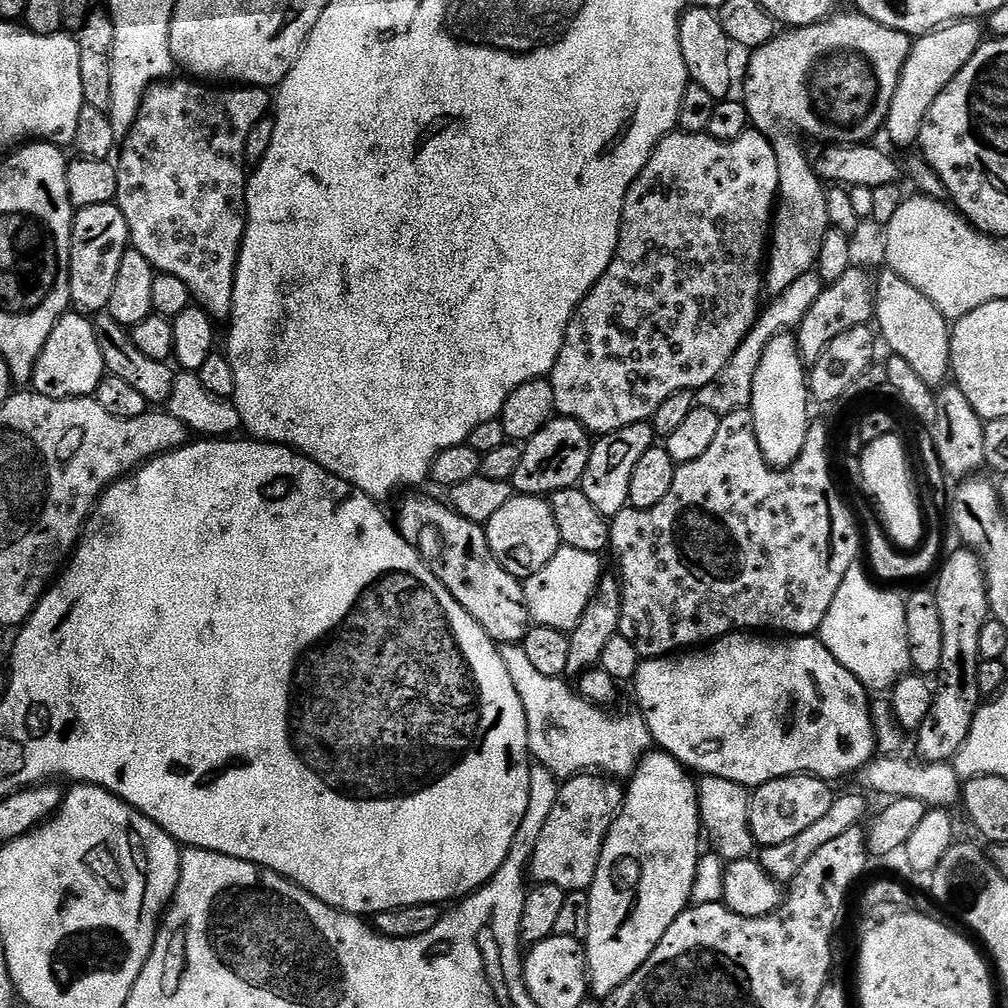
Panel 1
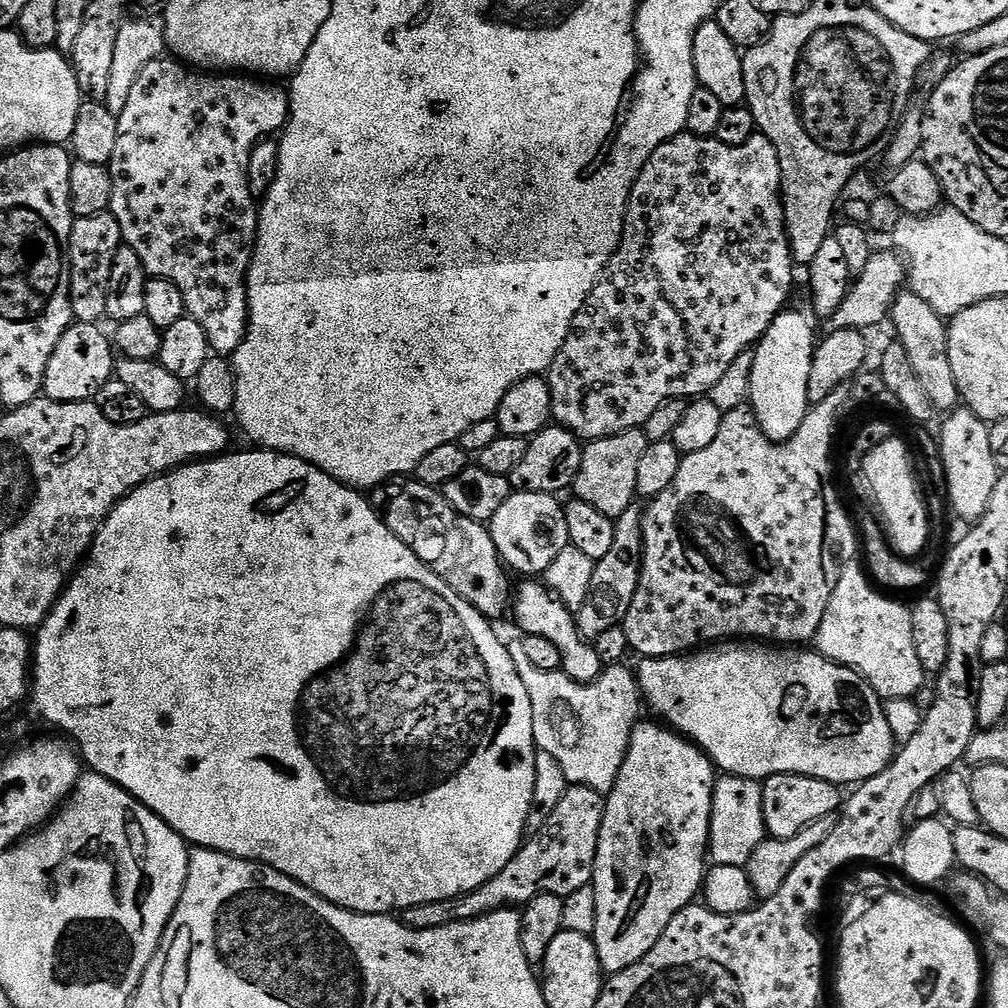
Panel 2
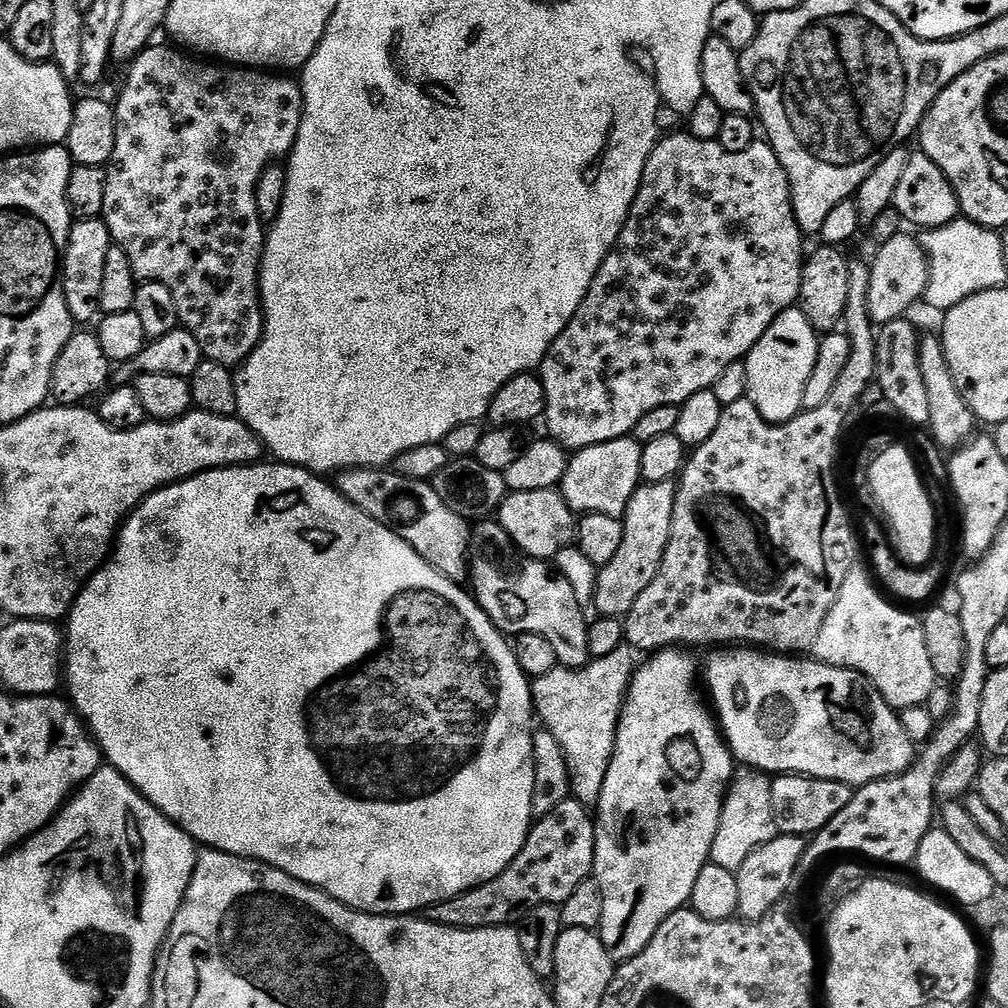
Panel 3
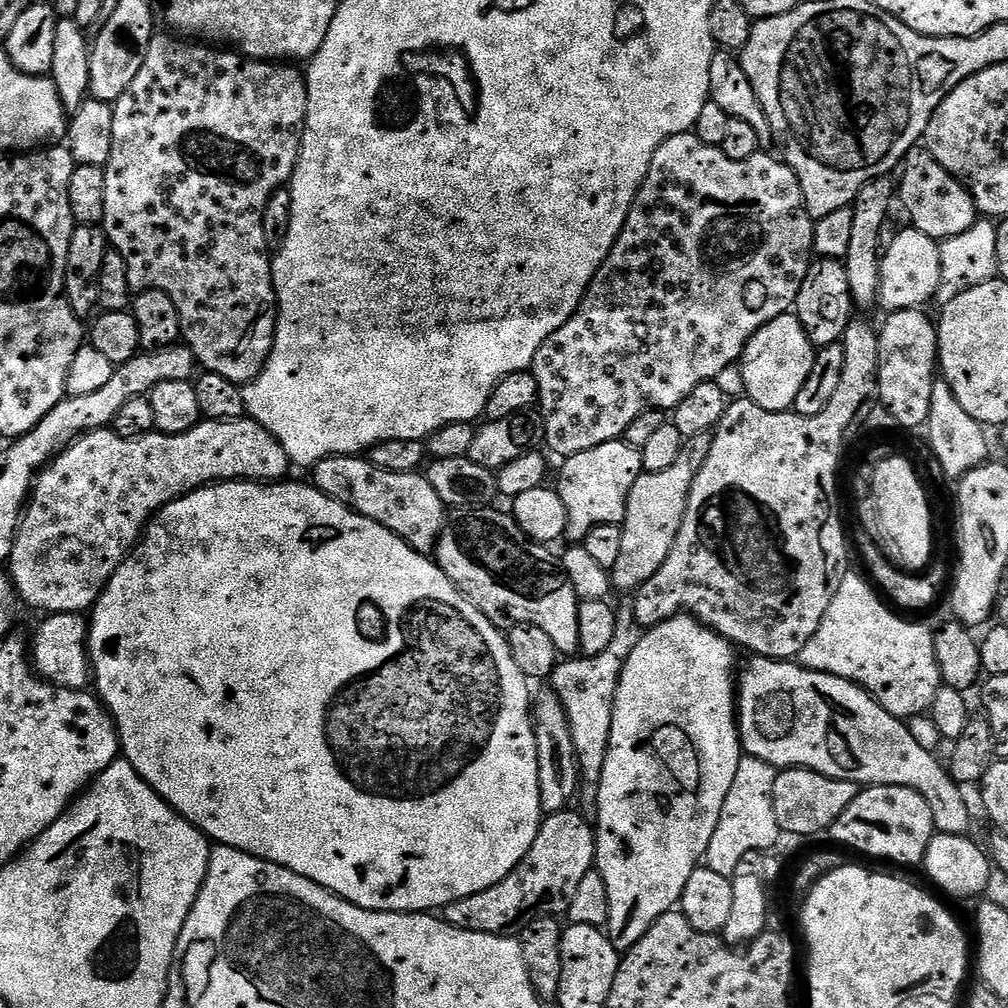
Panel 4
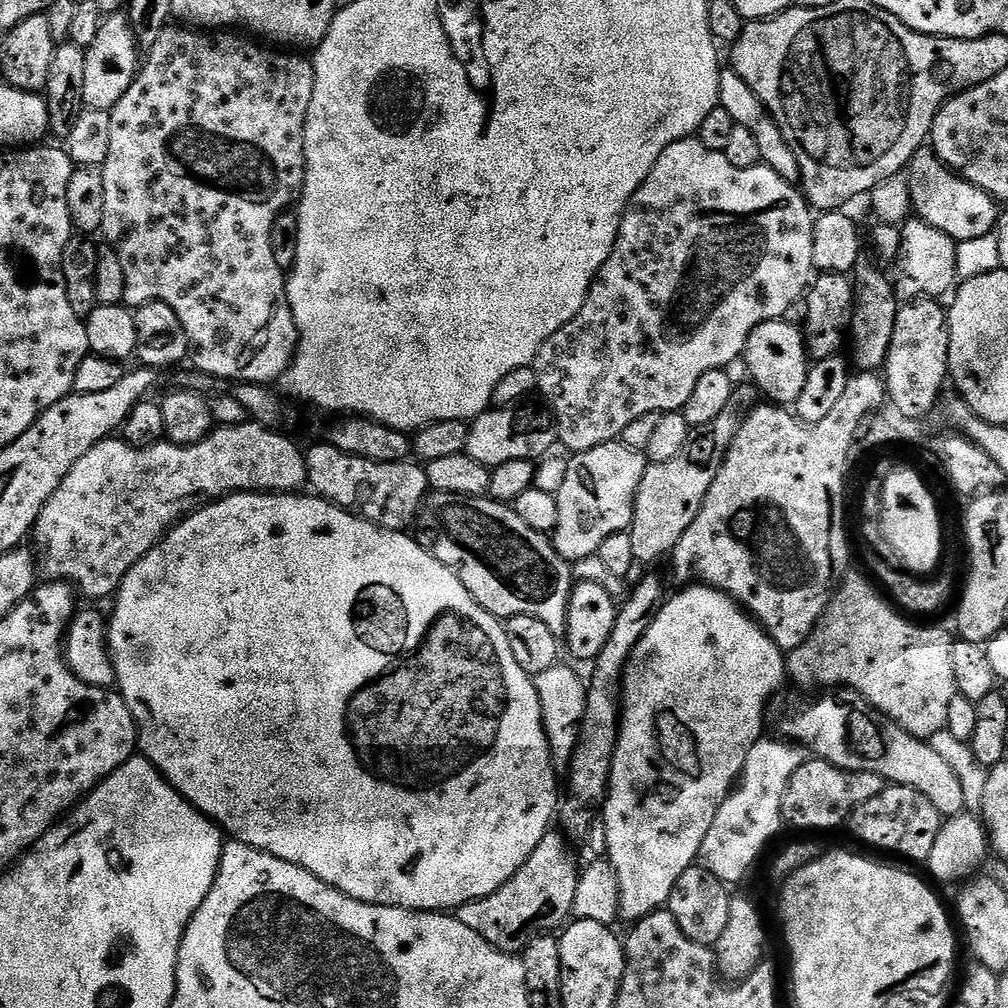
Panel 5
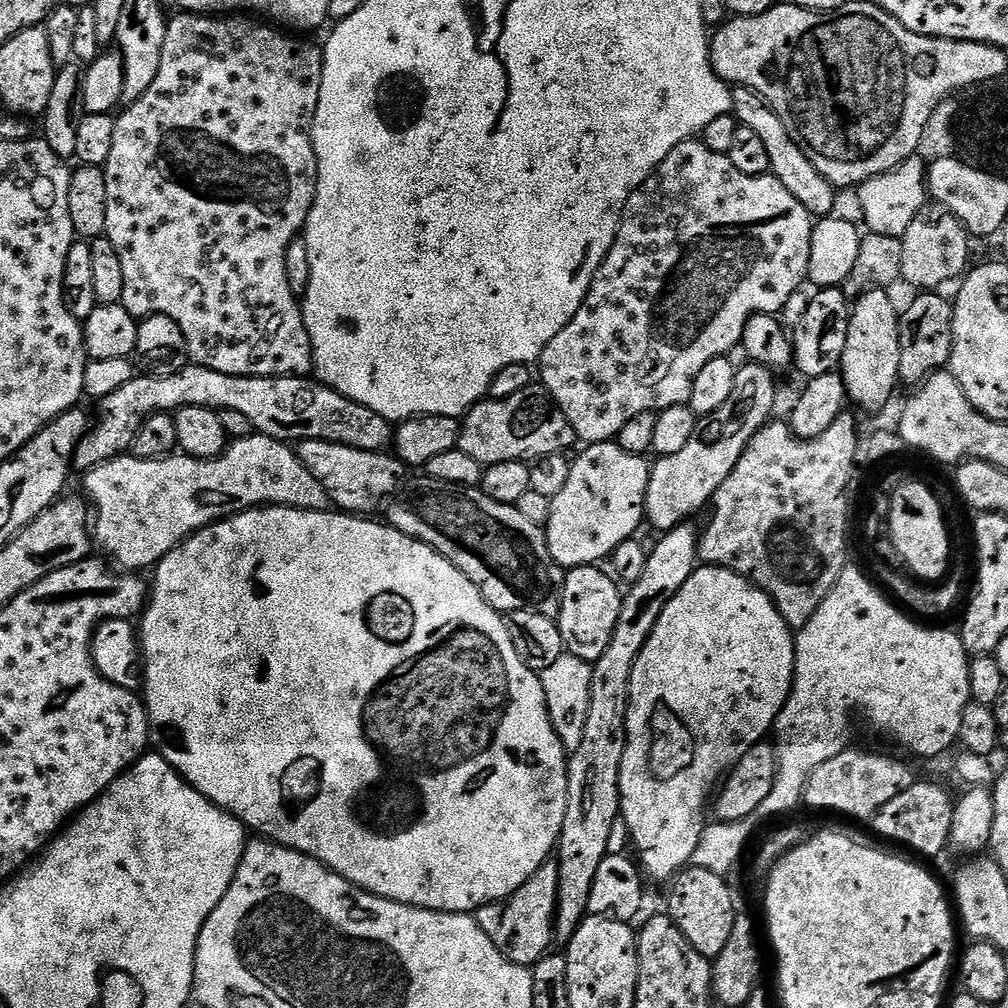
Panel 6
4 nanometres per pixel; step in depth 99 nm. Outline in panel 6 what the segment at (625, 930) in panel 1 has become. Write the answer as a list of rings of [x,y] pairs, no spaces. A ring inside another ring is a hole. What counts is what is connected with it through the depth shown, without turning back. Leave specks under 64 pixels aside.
[[[711,566],[697,567],[691,578],[682,586],[675,596],[662,610],[646,646],[638,654],[634,662],[634,670],[630,678],[630,698],[628,699],[628,721],[626,722],[626,738],[622,766],[620,767],[620,815],[623,831],[630,841],[631,847],[640,851],[638,864],[643,875],[649,881],[671,881],[681,870],[689,867],[694,850],[698,850],[698,842],[706,827],[704,807],[709,807],[710,797],[714,789],[721,783],[722,777],[731,772],[732,768],[742,759],[755,744],[761,743],[764,736],[776,724],[780,711],[787,709],[792,694],[792,679],[798,663],[796,637],[794,629],[784,621],[784,615],[776,608],[776,604],[760,588],[749,582],[745,576],[731,572],[725,568]]]

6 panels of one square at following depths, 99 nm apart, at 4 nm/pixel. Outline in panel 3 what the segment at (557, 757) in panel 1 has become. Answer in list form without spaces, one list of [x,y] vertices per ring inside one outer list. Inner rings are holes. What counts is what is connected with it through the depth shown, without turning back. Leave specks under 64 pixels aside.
[[[627,644],[621,645],[617,650],[614,650],[611,654],[595,657],[591,659],[586,667],[582,668],[561,668],[557,666],[550,674],[537,677],[532,683],[532,701],[533,709],[537,714],[537,717],[544,722],[543,727],[550,733],[554,734],[554,738],[558,739],[558,744],[562,746],[563,752],[566,754],[568,772],[571,774],[571,795],[573,799],[579,801],[584,807],[592,808],[600,801],[602,786],[605,784],[606,770],[609,769],[609,764],[612,761],[613,748],[616,745],[616,732],[617,726],[620,722],[620,712],[624,707],[624,699],[627,696],[628,687],[632,683],[632,678],[635,675],[636,669],[635,651]]]

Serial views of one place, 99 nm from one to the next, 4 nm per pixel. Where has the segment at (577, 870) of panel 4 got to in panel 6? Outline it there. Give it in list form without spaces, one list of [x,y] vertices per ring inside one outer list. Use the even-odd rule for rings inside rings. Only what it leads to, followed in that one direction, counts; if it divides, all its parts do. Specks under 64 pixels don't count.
[[[550,858],[514,894],[504,900],[496,900],[476,909],[474,915],[482,934],[498,946],[498,950],[510,962],[531,969],[543,956],[549,955],[556,935],[556,903],[558,902],[558,863]]]

